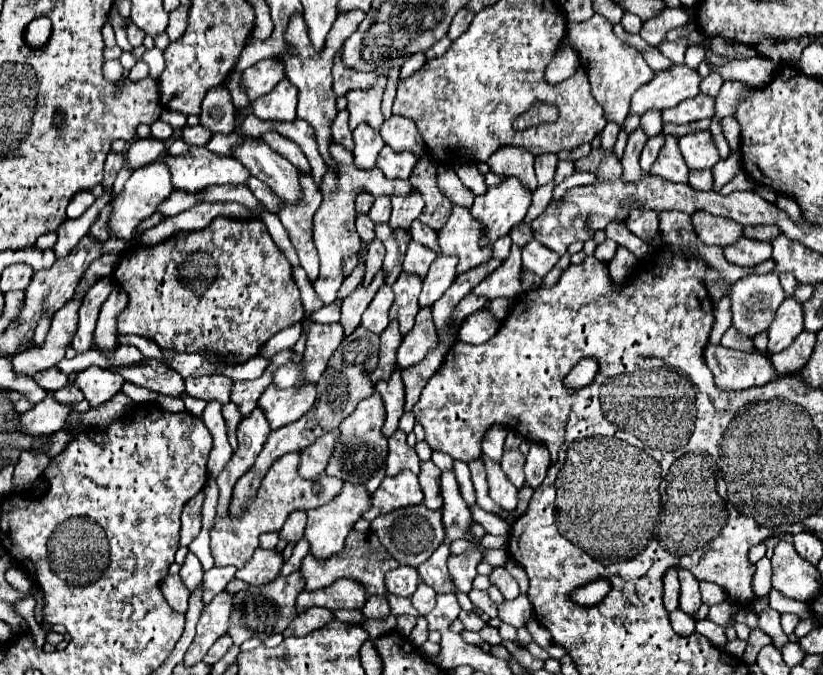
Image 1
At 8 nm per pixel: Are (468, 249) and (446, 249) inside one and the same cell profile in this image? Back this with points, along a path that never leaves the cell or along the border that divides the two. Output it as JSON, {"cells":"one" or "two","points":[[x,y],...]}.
{"cells":"one","points":[[457,240]]}

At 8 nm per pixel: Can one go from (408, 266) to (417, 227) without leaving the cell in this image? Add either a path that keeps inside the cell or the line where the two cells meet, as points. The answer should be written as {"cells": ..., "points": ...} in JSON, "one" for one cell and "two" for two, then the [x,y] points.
{"cells":"two","points":[[412,240],[416,241],[417,243],[420,243],[420,246],[428,247],[428,250],[434,251],[438,254]]}

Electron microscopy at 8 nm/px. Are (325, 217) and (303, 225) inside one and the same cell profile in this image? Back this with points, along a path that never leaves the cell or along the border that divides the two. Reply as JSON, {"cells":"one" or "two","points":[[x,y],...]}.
{"cells":"two","points":[[312,282],[319,278],[320,273],[319,253],[313,241],[314,212],[318,211],[318,206],[321,206],[323,202],[320,186]]}

